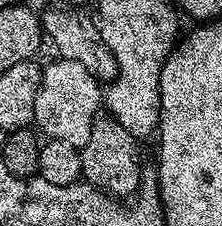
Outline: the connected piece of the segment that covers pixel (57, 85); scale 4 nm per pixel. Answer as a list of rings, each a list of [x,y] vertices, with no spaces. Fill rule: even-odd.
[[[55,58],[51,65],[43,68],[41,86],[37,90],[35,103],[34,127],[44,137],[69,142],[69,146],[81,149],[85,142],[89,142],[91,127],[100,115],[104,100],[105,92],[100,81],[96,80],[89,70],[85,70],[81,62]]]

